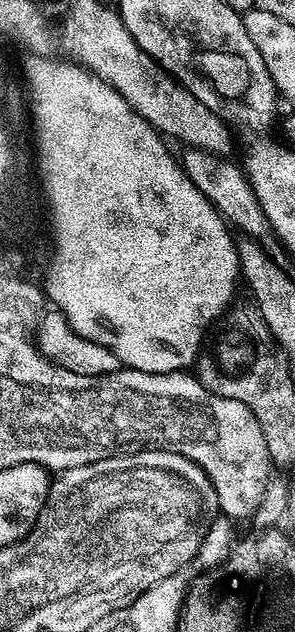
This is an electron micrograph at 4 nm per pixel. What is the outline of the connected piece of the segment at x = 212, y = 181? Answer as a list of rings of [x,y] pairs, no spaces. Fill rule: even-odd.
[[[191,148],[183,151],[185,154],[180,158],[180,163],[184,172],[196,188],[208,200],[220,215],[224,218],[235,231],[244,232],[244,236],[263,240],[264,237],[271,235],[271,226],[265,216],[264,210],[258,198],[254,195],[253,188],[248,182],[245,171],[240,169],[231,159],[223,158],[221,155],[212,155],[204,150],[194,150]]]

